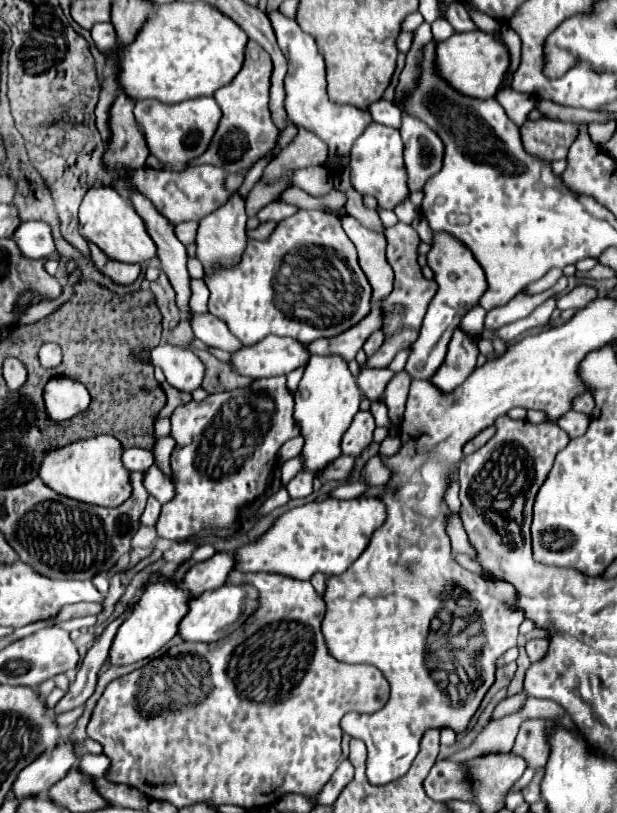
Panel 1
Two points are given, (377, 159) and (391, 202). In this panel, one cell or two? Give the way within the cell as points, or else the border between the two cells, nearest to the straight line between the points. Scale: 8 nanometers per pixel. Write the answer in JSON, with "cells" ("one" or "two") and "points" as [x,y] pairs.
{"cells":"one","points":[[394,180]]}

